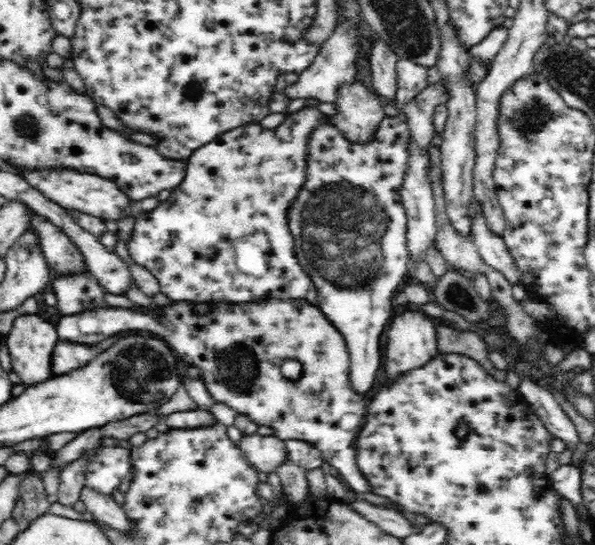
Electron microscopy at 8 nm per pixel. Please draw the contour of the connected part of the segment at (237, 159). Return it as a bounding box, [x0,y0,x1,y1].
[127,108,324,304]

